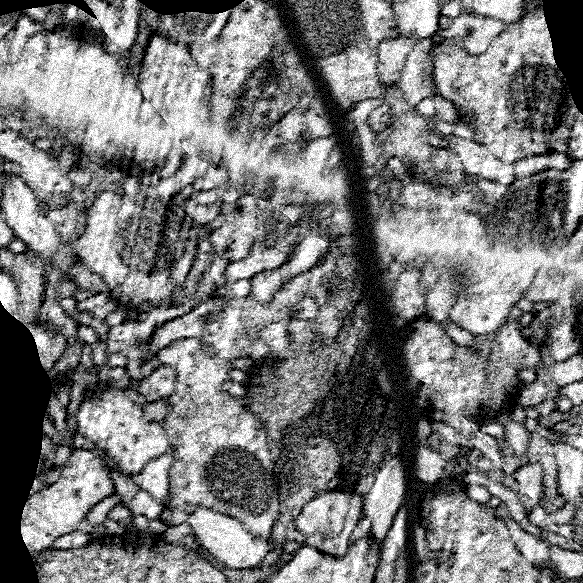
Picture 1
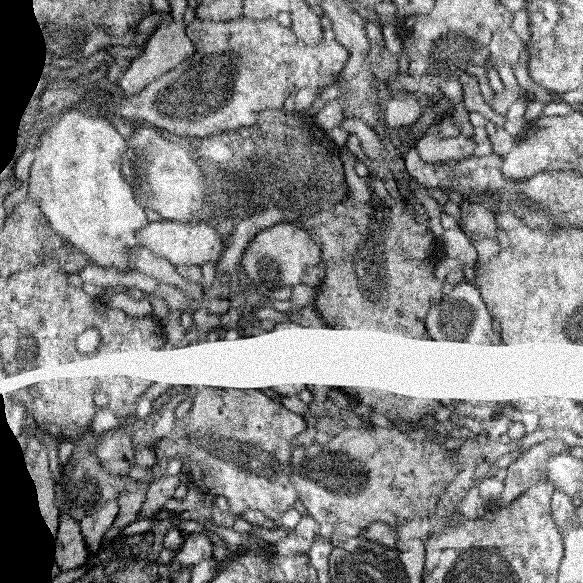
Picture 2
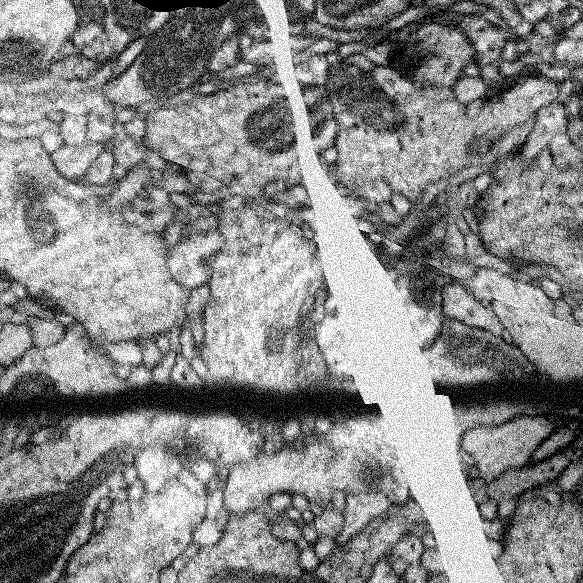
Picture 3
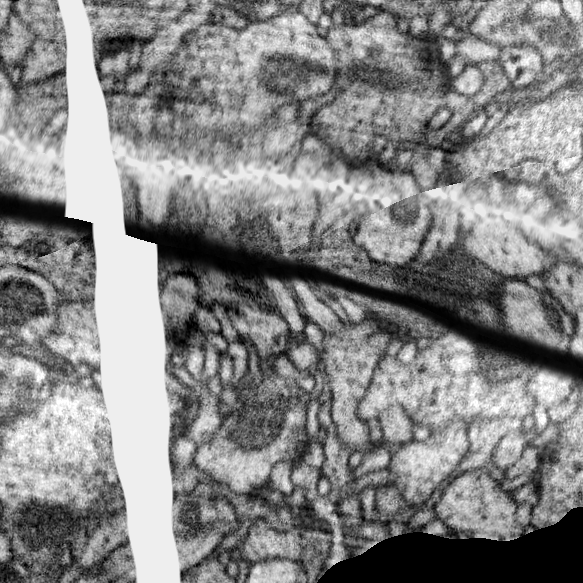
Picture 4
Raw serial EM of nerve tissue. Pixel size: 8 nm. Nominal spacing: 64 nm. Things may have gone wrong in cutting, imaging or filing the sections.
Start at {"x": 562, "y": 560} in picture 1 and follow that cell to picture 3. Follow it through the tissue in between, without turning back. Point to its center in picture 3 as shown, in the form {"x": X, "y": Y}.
{"x": 567, "y": 52}

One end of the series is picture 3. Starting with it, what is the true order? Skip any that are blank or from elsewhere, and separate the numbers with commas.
3, 2, 4, 1

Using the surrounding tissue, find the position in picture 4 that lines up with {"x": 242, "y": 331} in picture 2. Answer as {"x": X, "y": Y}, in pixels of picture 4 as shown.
{"x": 369, "y": 164}

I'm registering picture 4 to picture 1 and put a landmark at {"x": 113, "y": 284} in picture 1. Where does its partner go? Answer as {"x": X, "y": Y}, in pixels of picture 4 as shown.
{"x": 283, "y": 460}

